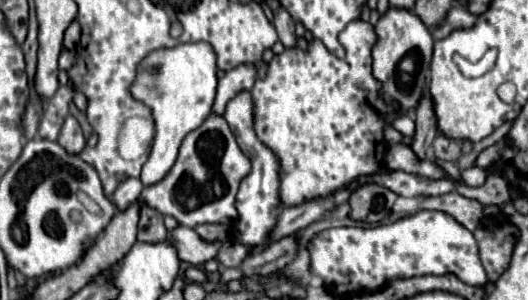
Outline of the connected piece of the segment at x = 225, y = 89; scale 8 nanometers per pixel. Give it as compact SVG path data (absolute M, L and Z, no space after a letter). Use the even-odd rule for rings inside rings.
M241 64L241 66L225 72L223 78L219 80L219 86L217 86L217 98L213 104L213 112L223 114L227 102L235 94L239 94L241 90L251 90L253 82L257 80L257 72L259 70L253 64Z

